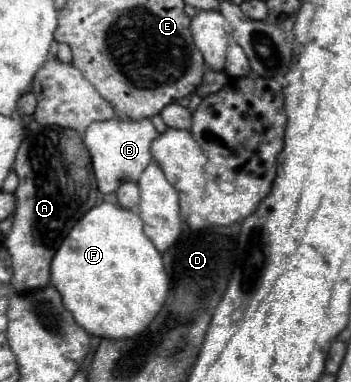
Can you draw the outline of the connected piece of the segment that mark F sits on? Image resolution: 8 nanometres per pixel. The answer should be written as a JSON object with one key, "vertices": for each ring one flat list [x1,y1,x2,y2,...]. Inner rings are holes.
{"vertices":[[112,203,92,207,72,227,52,259,50,273,50,283,60,291,74,321,102,339,134,339,144,333,160,313,170,289,162,255,144,235,138,213]]}

